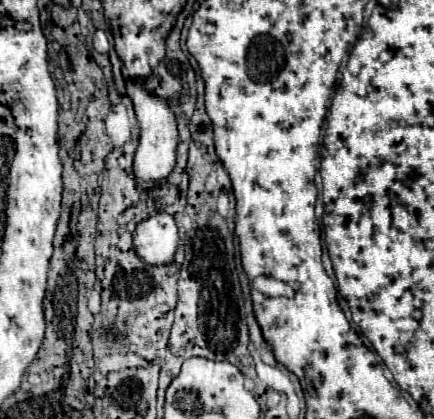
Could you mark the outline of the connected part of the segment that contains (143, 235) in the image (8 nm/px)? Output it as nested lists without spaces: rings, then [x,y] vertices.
[[[159,212],[139,224],[139,256],[149,264],[169,264],[173,260],[179,236],[173,216]]]

